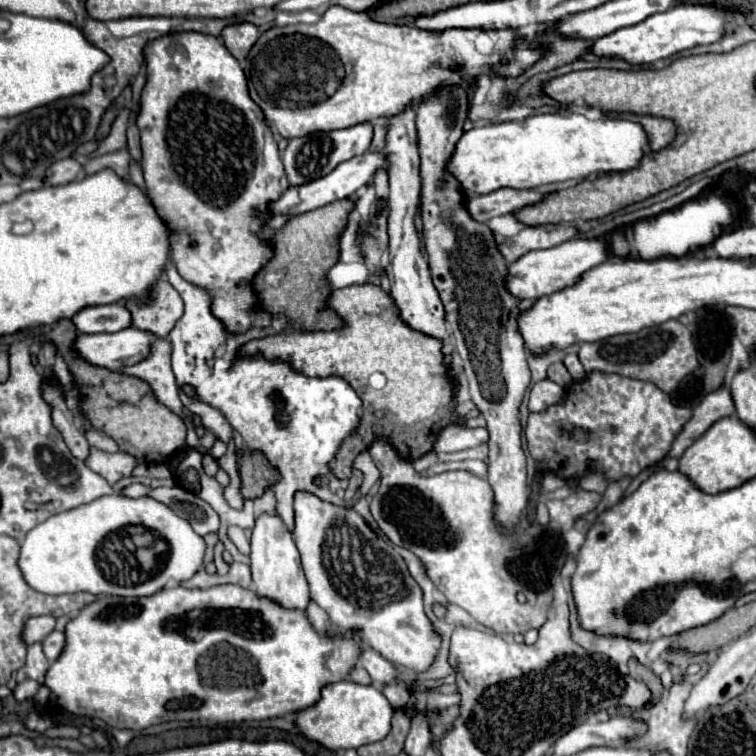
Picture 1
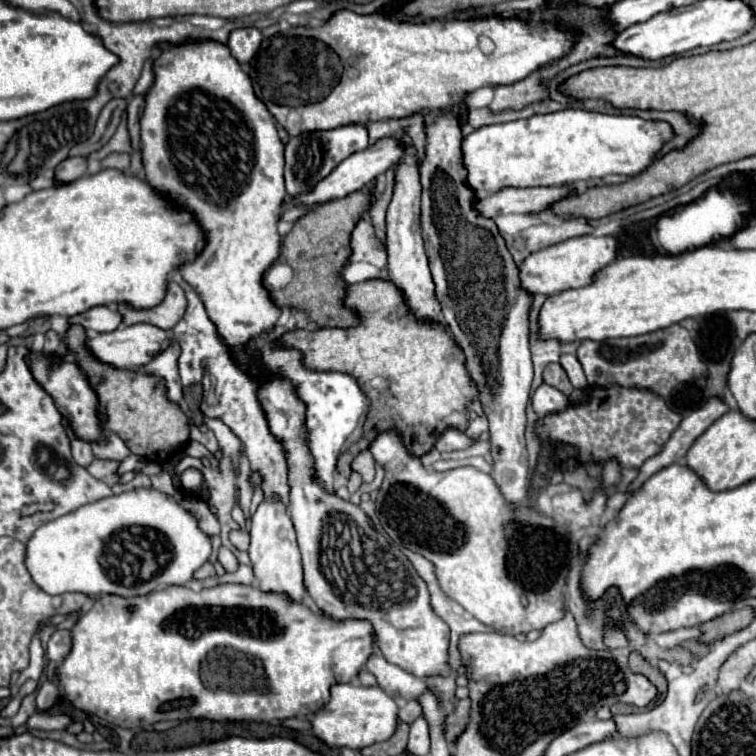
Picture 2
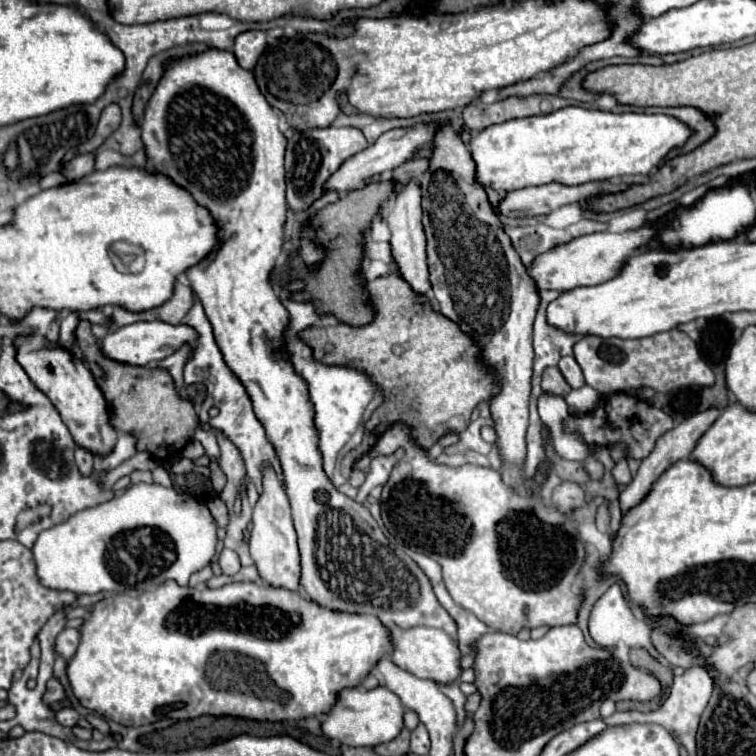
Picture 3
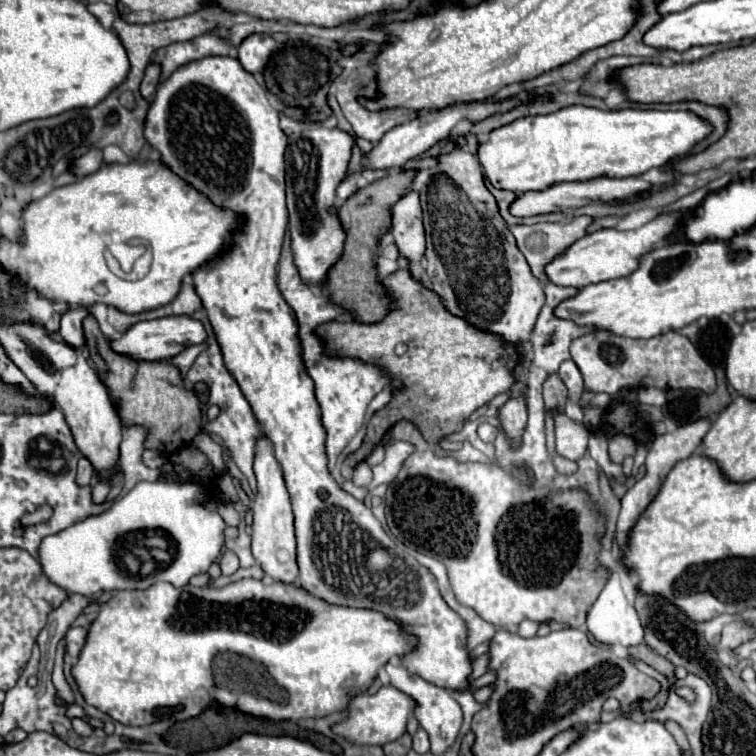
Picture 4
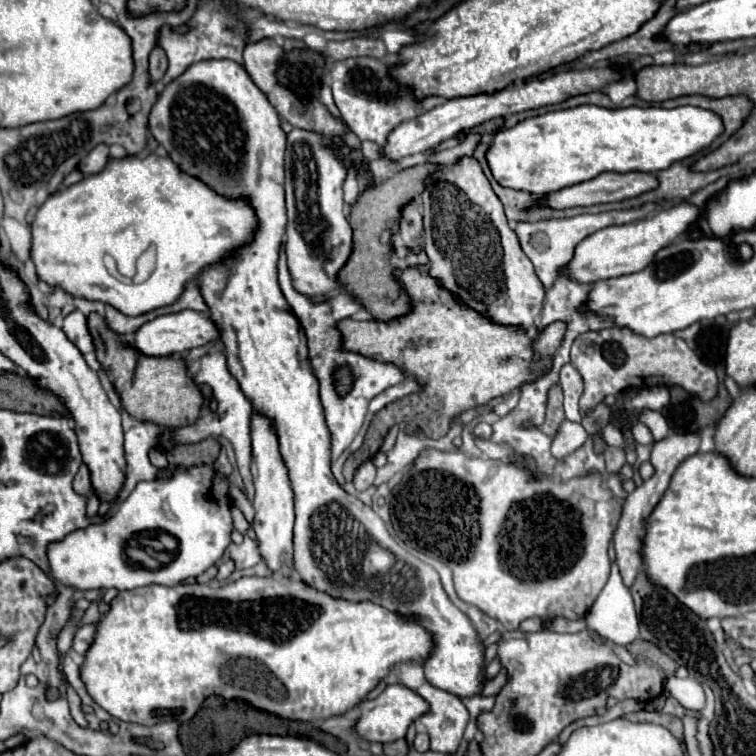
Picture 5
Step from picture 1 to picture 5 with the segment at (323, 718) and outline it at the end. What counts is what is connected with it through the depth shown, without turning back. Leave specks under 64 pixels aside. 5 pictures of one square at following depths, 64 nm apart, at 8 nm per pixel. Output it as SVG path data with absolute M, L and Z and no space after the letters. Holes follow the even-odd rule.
M392 684L388 686L376 700L366 700L360 704L360 710L362 710L362 716L356 724L356 730L362 738L370 740L370 742L396 742L400 738L406 736L406 730L408 726L420 718L422 714L426 714L430 710L428 702L414 690L402 686L402 684Z

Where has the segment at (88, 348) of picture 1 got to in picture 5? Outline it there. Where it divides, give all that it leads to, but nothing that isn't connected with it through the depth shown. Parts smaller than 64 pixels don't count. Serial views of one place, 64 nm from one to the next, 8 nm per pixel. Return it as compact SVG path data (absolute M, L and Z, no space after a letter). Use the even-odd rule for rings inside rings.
M182 310L178 314L168 314L168 316L158 316L152 322L146 322L138 332L132 342L134 348L138 348L146 356L170 356L170 354L184 354L190 348L204 346L220 336L218 326L210 318L210 314L196 312L196 310Z

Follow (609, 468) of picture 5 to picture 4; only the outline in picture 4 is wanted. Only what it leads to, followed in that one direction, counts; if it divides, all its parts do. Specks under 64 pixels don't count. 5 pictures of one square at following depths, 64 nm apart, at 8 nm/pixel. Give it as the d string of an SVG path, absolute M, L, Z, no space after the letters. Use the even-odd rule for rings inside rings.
M618 434L618 436L614 436L614 440L610 440L610 444L608 444L608 456L610 456L612 462L622 464L622 460L624 460L626 456L636 454L636 448L638 448L638 444L636 444L636 440L634 440L632 436L628 436L628 434Z

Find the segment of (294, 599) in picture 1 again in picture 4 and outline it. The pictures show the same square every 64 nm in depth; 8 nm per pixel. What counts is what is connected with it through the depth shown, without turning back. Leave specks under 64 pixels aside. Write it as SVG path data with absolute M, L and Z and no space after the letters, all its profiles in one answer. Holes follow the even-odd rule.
M260 436L256 442L254 456L254 474L258 480L258 492L252 502L254 524L252 524L252 554L260 562L266 576L278 582L292 584L298 576L296 566L296 538L294 538L294 514L290 504L290 494L286 490L286 482L282 476L282 466L274 458L272 442L266 436Z

